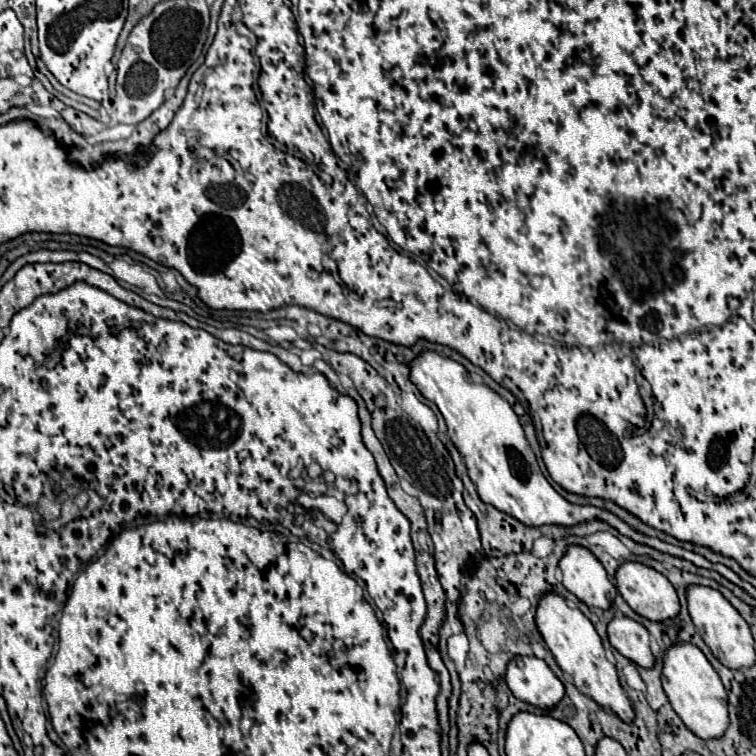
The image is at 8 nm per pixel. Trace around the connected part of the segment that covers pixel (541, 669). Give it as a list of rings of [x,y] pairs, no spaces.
[[[516,656],[508,664],[506,682],[518,700],[542,710],[552,710],[564,698],[564,684],[548,664],[538,658]]]

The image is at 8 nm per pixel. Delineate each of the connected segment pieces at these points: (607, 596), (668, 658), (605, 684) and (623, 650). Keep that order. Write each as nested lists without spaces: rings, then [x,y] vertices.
[[[570,546],[560,560],[562,584],[586,606],[608,610],[618,594],[616,586],[608,580],[604,566],[594,558],[588,548]]]
[[[676,644],[664,656],[664,670],[662,670],[662,686],[664,692],[680,716],[684,726],[694,732],[702,740],[720,738],[724,736],[730,718],[728,718],[728,694],[724,684],[706,656],[692,644]]]
[[[550,592],[550,594],[542,596],[542,600],[538,604],[536,624],[538,624],[538,630],[540,630],[548,650],[554,654],[558,666],[562,668],[562,672],[572,676],[574,686],[582,694],[592,698],[596,704],[600,704],[602,708],[610,708],[622,722],[632,722],[636,716],[632,702],[626,696],[624,688],[620,686],[616,666],[606,660],[602,640],[600,640],[598,632],[594,630],[594,626],[590,624],[590,620],[578,608],[568,608],[566,602],[562,600],[562,596]]]
[[[626,616],[614,618],[608,624],[608,638],[610,638],[610,644],[636,666],[640,668],[654,666],[654,654],[650,650],[650,634],[642,624]]]

